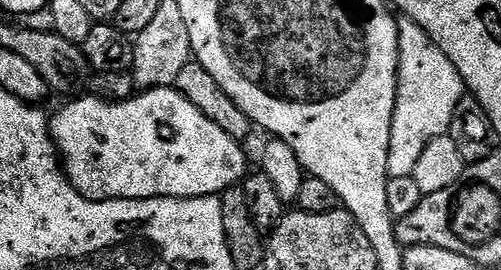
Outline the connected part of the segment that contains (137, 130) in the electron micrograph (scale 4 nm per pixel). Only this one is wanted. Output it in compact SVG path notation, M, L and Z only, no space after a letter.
M175 87L171 88L149 88L134 94L129 100L99 100L97 96L91 94L81 95L79 98L72 98L67 101L65 108L60 108L50 120L50 131L52 142L56 145L58 159L63 167L65 176L72 183L76 191L81 192L87 200L145 200L146 198L198 198L199 196L220 196L221 193L239 185L249 171L248 160L244 157L241 145L222 126L214 126L194 102L186 102L186 98Z

